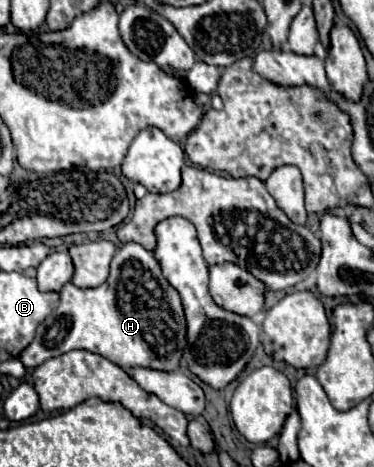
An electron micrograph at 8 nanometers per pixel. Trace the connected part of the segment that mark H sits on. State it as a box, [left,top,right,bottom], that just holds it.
[21,243,187,371]

